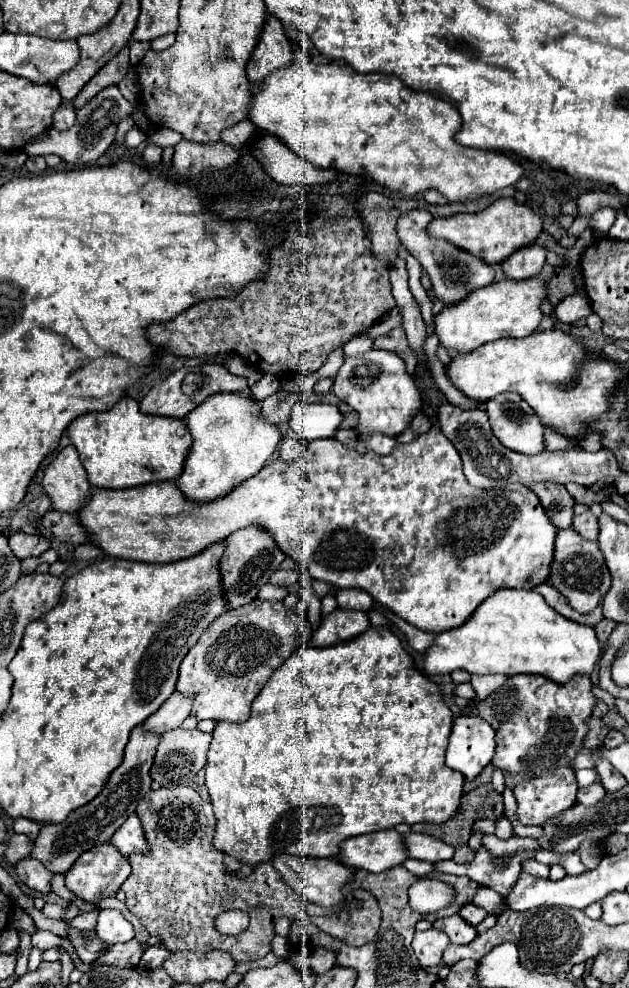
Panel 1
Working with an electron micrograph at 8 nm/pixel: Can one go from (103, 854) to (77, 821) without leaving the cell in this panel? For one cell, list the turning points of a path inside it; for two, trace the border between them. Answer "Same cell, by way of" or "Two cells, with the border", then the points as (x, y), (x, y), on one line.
Two cells, with the border (65, 874), (80, 855), (98, 845), (102, 845), (102, 843), (110, 842)

